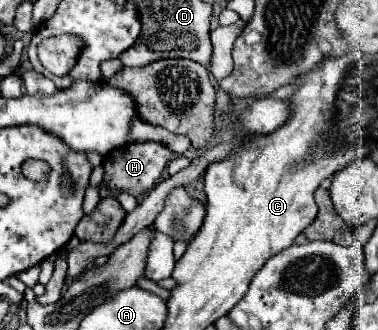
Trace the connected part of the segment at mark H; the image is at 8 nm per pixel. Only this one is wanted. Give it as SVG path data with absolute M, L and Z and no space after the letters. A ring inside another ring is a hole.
M144 141L144 143L128 143L104 157L104 185L110 195L128 193L128 195L142 195L148 193L162 177L164 169L168 167L172 159L172 151L164 143L156 141Z

